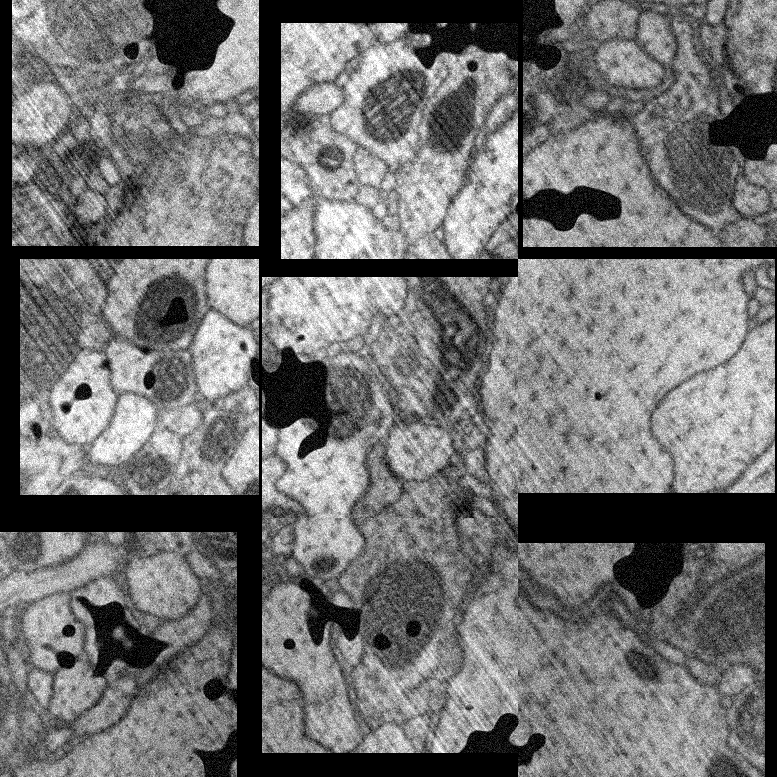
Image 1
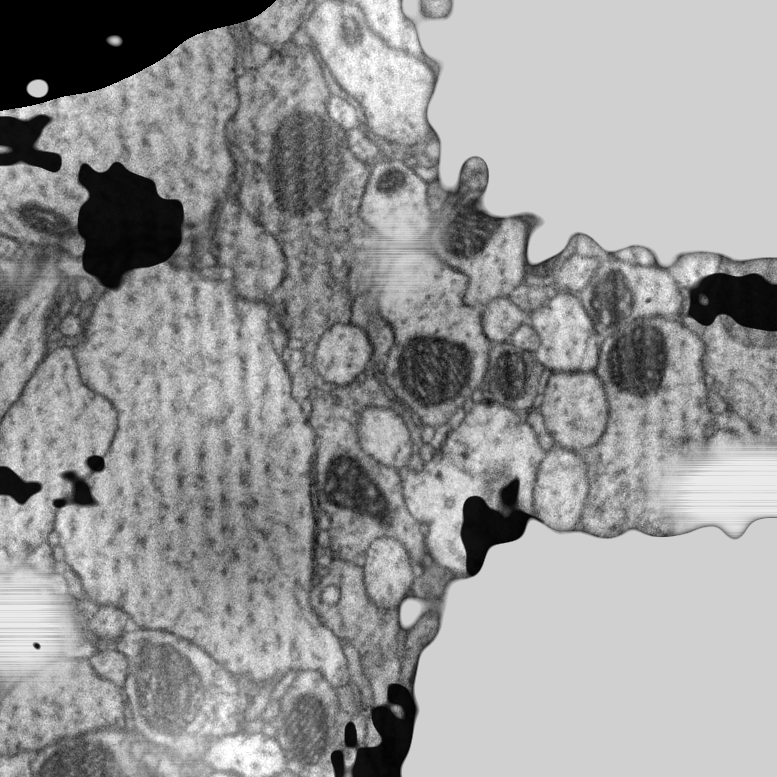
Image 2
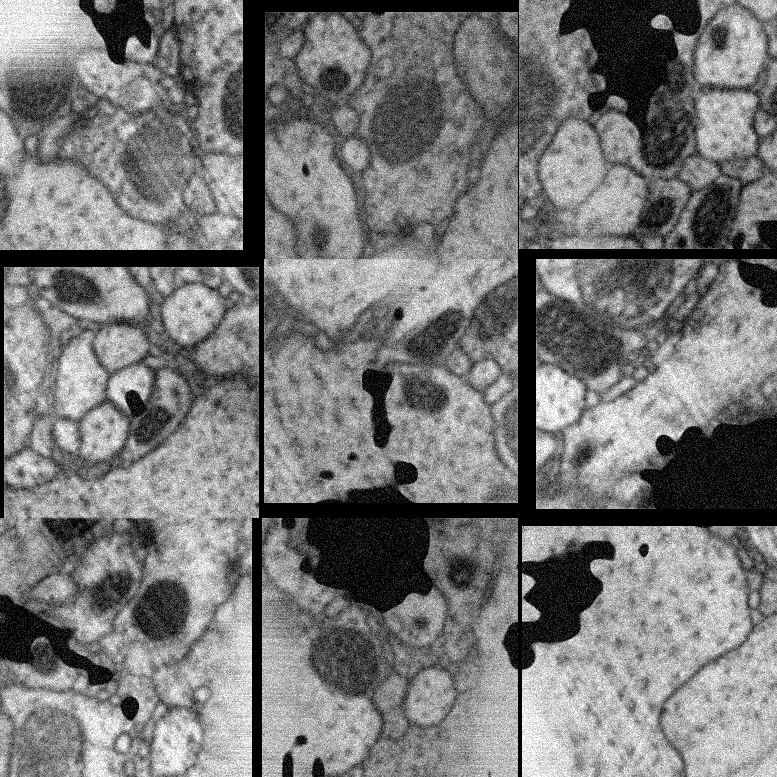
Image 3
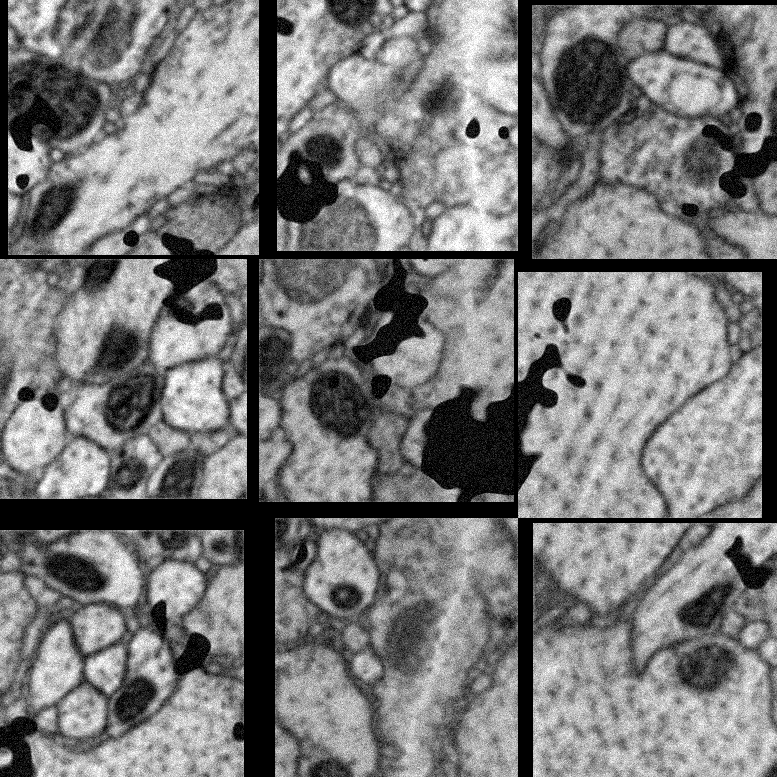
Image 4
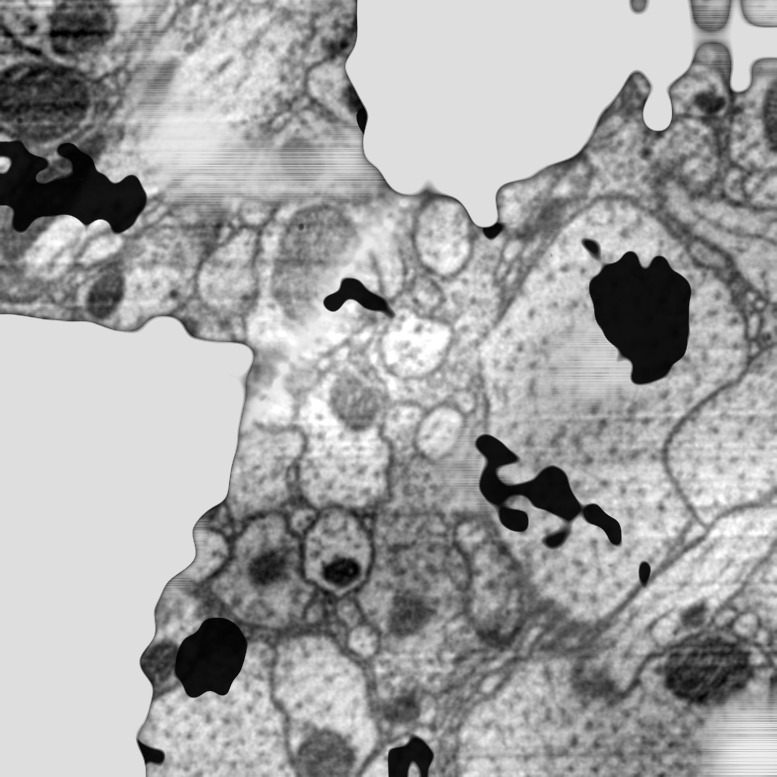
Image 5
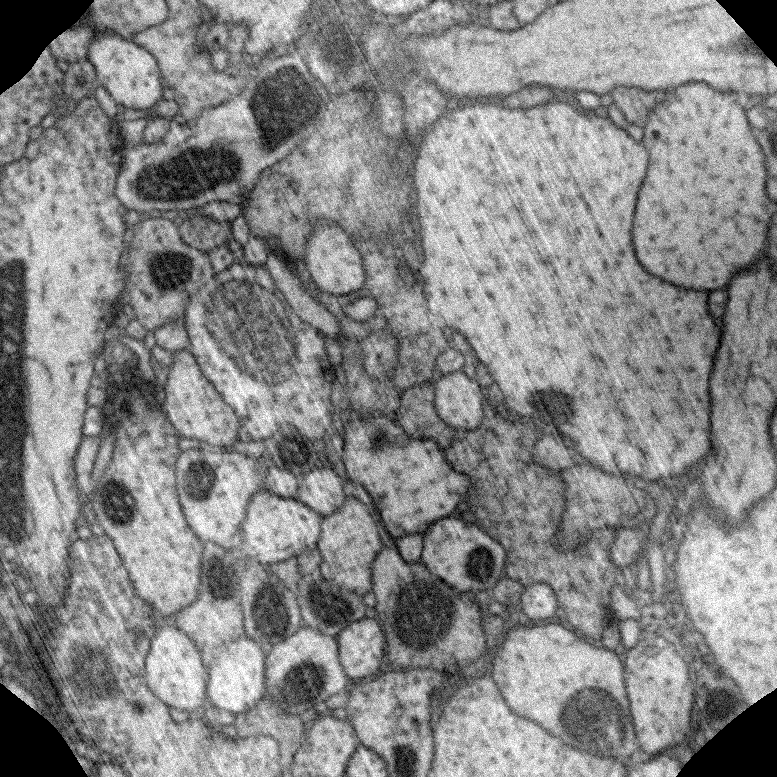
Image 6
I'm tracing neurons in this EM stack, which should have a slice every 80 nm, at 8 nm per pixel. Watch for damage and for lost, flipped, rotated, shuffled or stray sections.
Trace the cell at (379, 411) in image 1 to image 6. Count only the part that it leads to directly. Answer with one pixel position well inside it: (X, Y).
(411, 486)

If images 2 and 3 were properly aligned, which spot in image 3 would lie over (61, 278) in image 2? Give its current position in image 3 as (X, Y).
(411, 320)

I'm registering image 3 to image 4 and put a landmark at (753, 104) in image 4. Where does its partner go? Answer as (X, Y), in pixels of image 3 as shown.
(204, 103)

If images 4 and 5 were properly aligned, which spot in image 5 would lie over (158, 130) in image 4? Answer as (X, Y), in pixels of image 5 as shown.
(144, 131)

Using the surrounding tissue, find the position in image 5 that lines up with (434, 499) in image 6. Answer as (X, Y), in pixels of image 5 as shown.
(356, 491)

